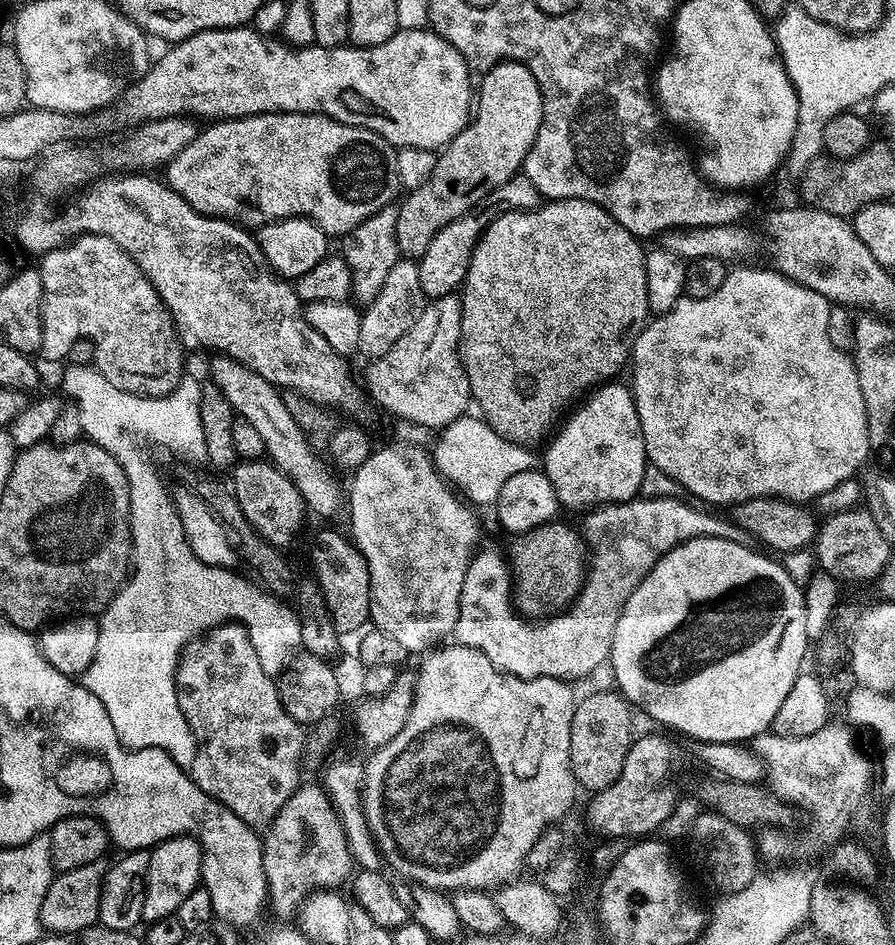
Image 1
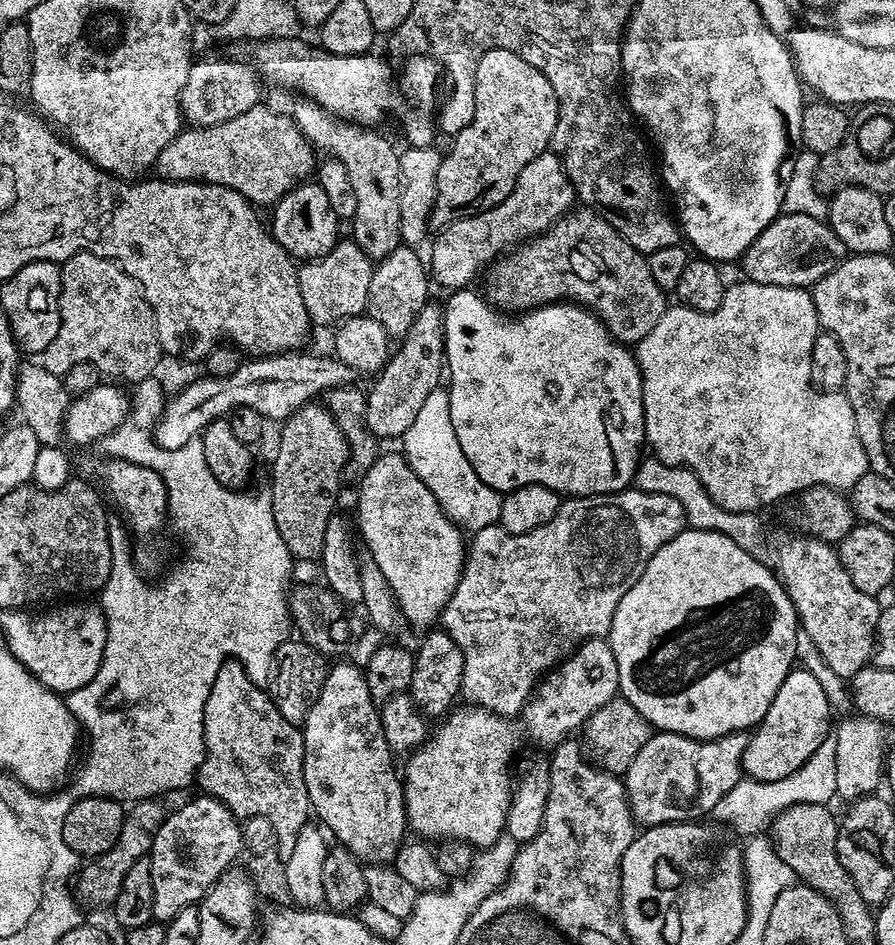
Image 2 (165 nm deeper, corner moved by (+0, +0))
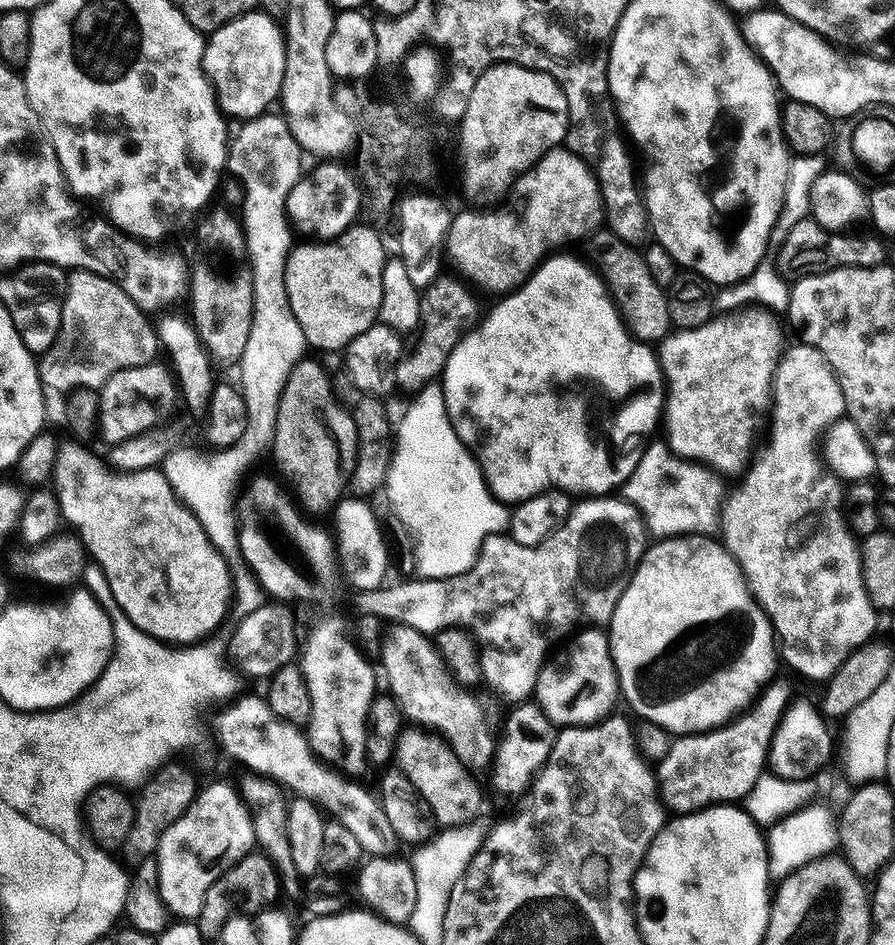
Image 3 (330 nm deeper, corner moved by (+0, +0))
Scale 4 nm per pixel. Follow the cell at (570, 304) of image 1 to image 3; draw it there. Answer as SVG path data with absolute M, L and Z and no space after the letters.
M612 242L612 245L601 254L598 268L612 299L616 301L616 307L620 309L620 319L623 320L624 327L638 340L660 342L669 335L673 327L668 297L665 289L660 288L658 282L654 282L644 261L643 251L635 252L636 250L631 244Z

